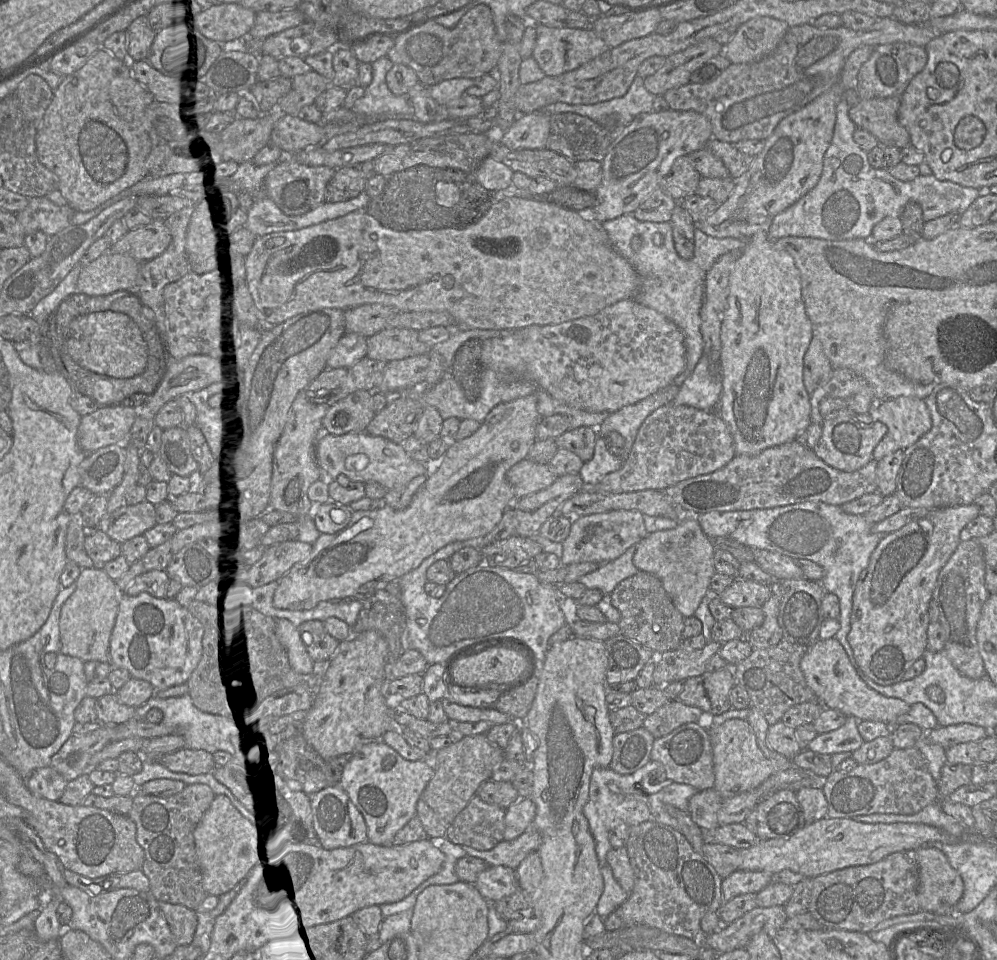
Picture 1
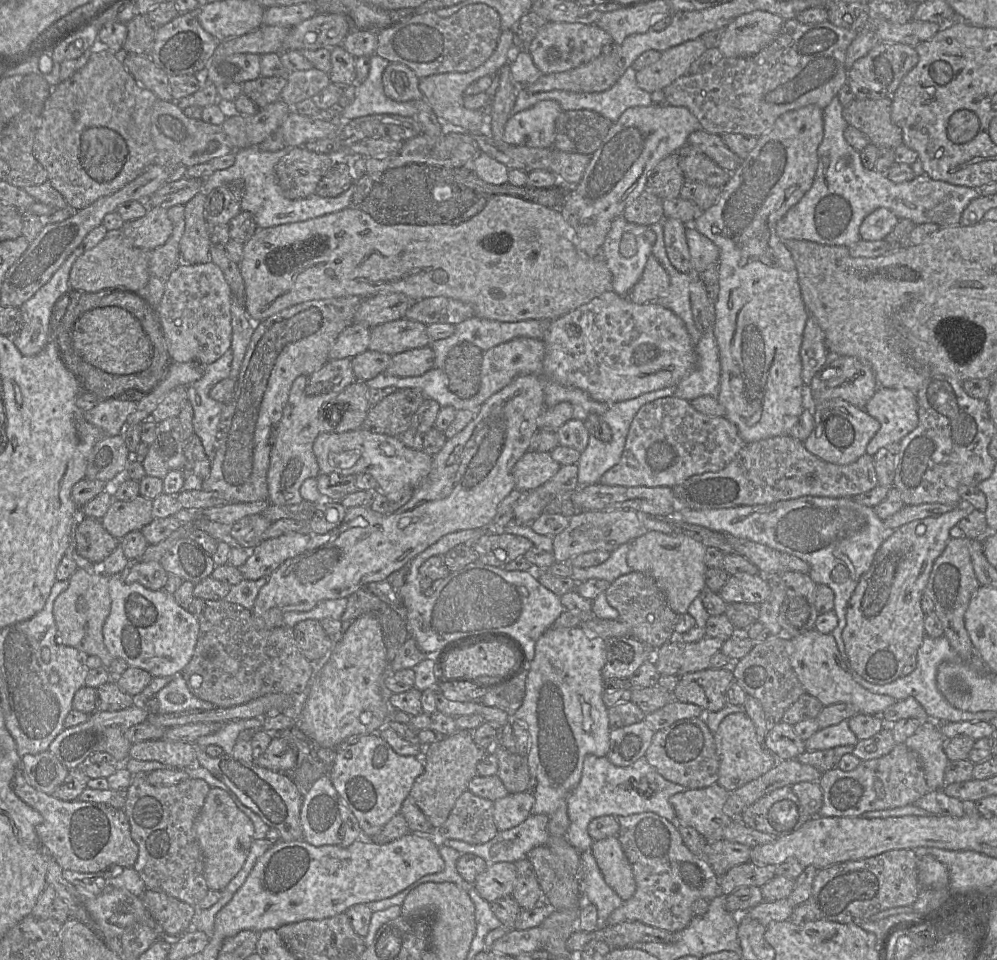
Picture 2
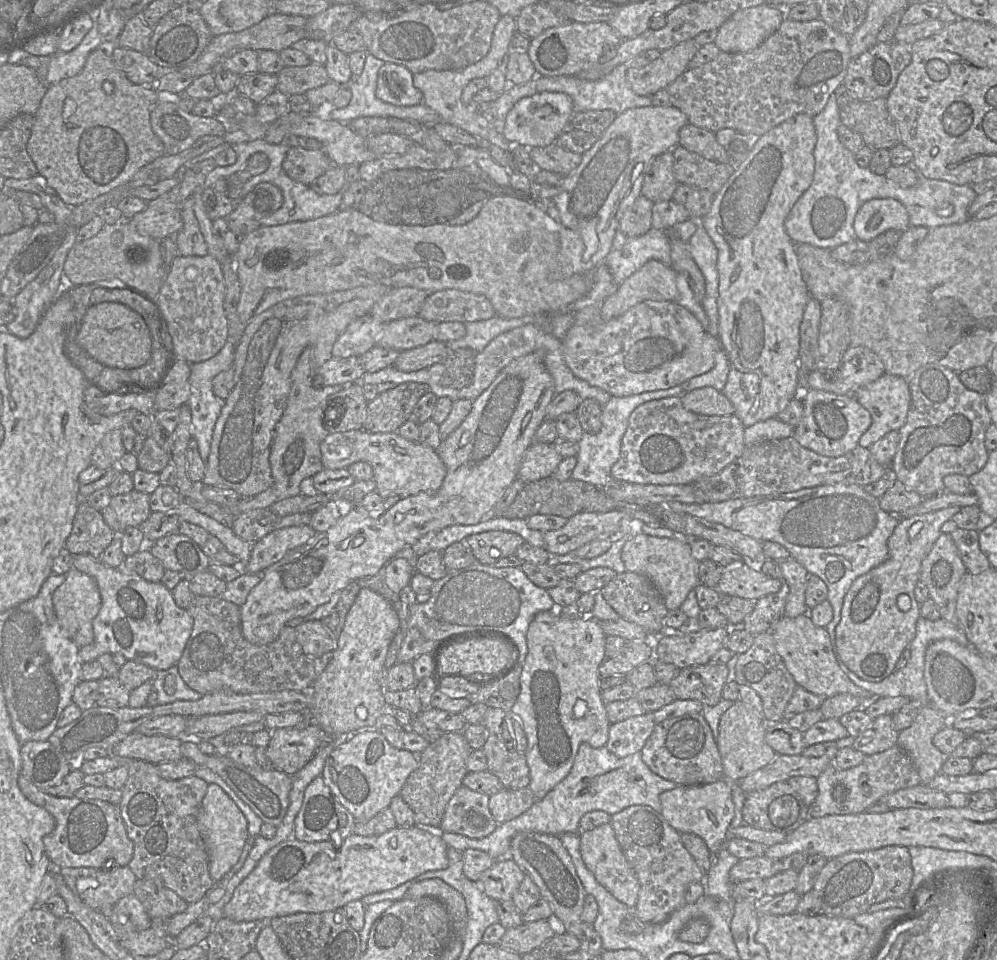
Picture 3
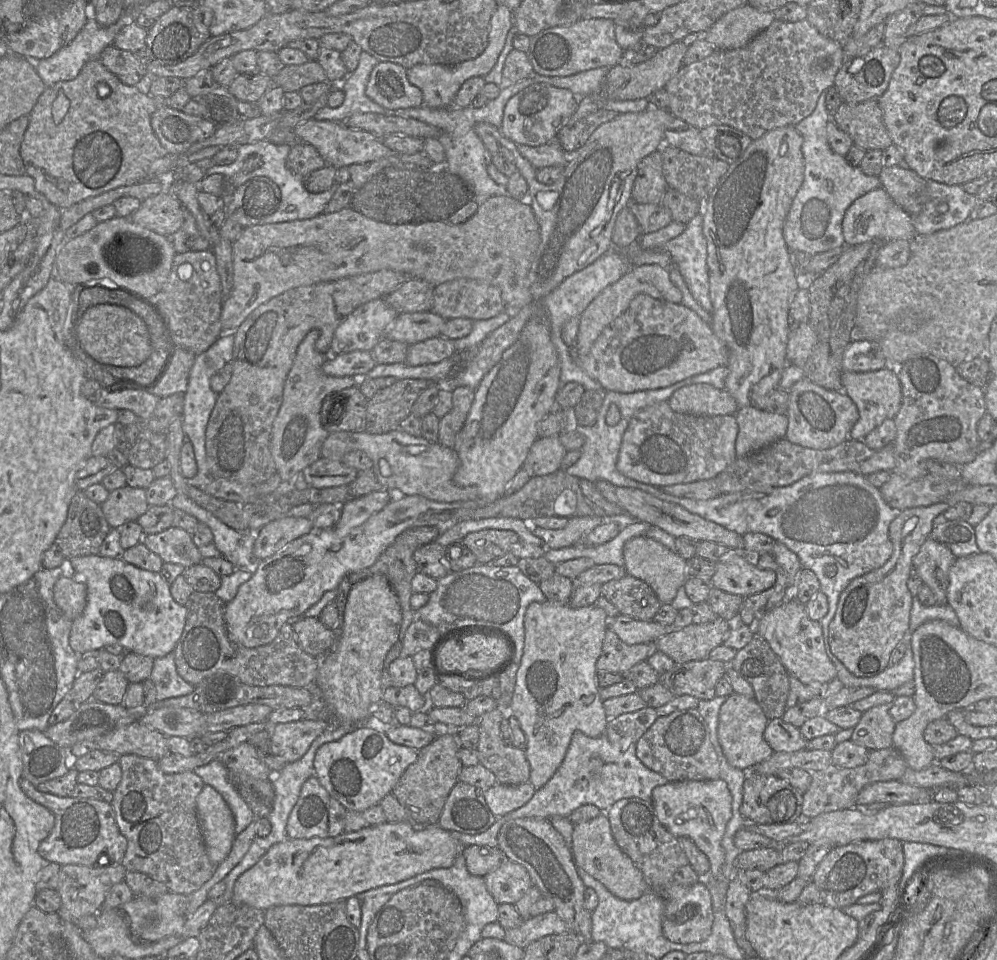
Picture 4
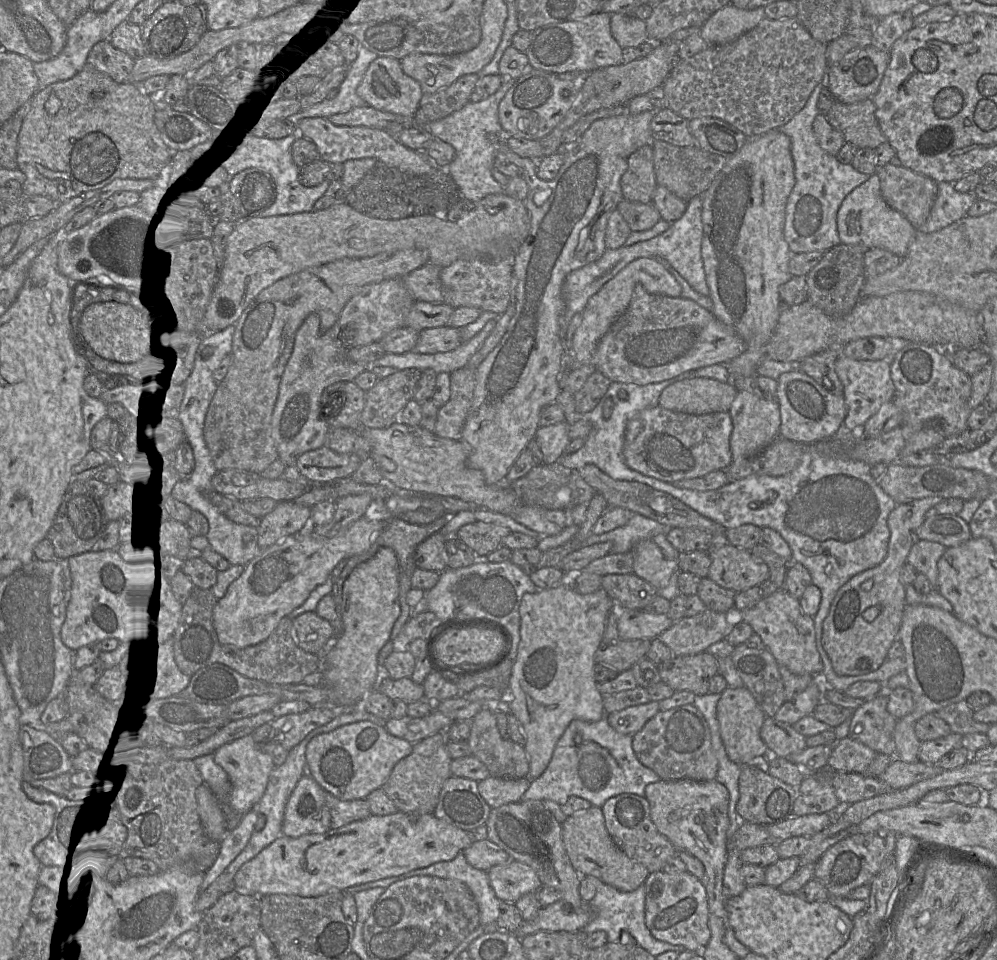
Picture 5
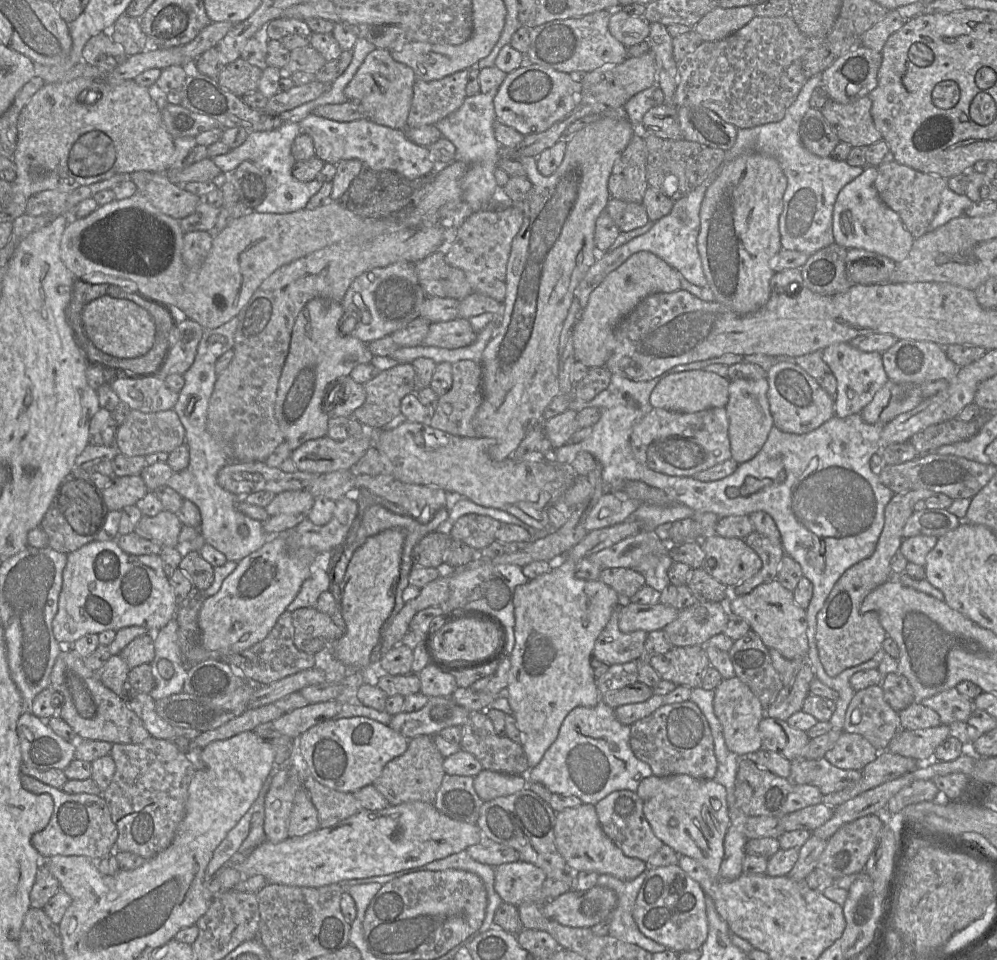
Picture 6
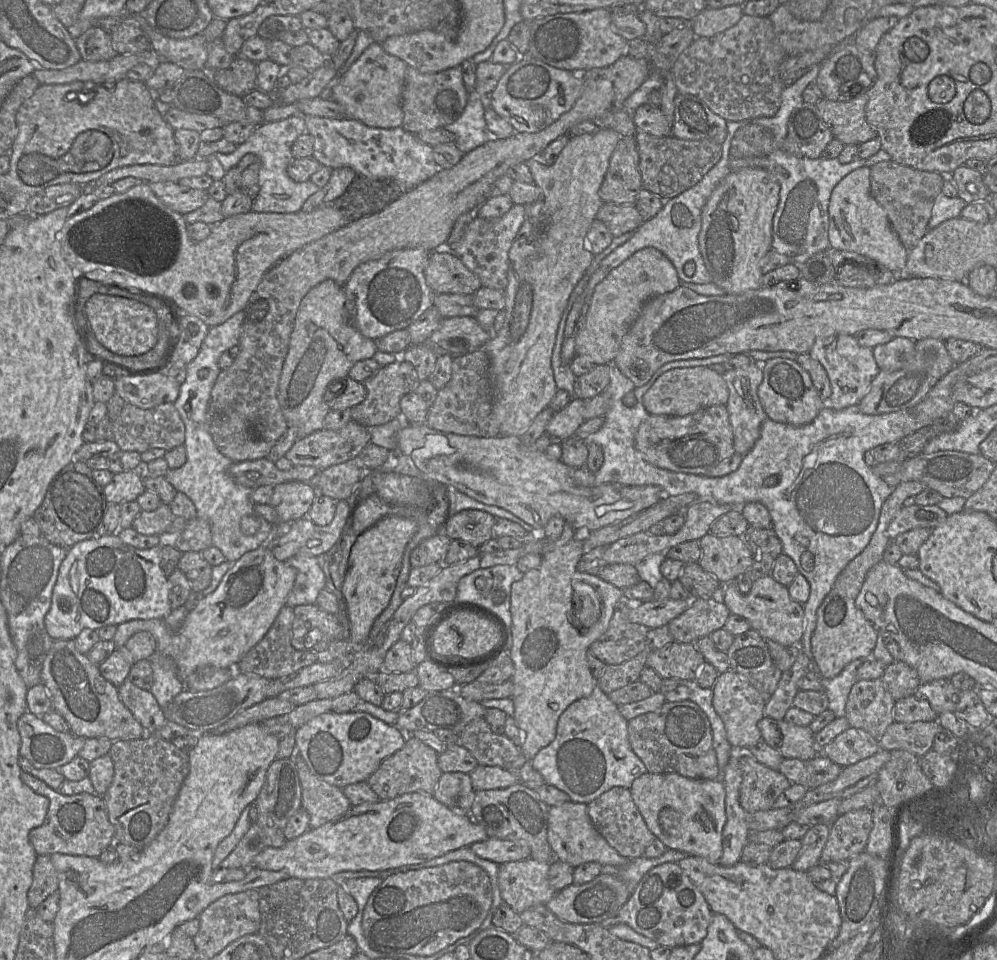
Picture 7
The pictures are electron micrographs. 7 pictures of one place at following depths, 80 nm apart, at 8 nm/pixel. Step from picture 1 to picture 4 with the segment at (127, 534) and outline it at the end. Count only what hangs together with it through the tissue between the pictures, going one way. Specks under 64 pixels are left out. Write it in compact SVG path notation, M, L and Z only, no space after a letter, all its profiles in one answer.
M129 485L111 491L101 506L111 528L137 521L149 508L146 490Z

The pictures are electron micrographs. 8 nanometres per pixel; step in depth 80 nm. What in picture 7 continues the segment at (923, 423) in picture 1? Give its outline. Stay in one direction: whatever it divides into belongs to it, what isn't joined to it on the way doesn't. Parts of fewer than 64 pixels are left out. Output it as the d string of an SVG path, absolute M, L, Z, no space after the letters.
M837 334L820 338L813 344L809 354L824 367L827 373L831 385L831 397L825 404L835 410L858 406L880 371L872 349L860 346L851 335Z

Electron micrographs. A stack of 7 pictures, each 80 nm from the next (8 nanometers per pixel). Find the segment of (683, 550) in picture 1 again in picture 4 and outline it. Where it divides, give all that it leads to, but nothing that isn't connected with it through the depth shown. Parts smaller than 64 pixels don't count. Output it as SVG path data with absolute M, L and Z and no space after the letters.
M637 536L628 540L624 545L623 555L626 573L649 584L662 604L672 604L679 588L689 577L686 559L647 536Z

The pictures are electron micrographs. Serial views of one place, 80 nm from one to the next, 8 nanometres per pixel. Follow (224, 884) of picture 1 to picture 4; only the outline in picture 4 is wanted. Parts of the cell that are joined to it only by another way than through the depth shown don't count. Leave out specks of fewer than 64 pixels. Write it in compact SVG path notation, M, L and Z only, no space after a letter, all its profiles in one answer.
M205 784L197 797L197 816L208 857L218 866L229 855L236 837L233 813L222 795Z

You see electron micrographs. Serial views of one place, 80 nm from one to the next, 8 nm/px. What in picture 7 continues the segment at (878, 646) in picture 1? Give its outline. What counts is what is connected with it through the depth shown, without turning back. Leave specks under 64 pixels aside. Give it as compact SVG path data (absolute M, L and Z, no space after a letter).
M907 481L893 489L882 505L878 526L869 544L839 574L832 590L818 608L816 628L811 637L811 649L814 662L822 677L833 679L854 660L867 659L872 656L878 638L878 630L856 607L855 600L861 591L867 573L883 560L887 545L893 541L886 532L889 524L905 506L905 500L915 498L925 487L920 482Z

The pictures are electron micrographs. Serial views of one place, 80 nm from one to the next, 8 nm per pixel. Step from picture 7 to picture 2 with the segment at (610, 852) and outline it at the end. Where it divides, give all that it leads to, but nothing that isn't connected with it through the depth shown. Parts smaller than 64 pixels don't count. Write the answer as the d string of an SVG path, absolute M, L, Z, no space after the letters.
M610 836L594 841L592 854L605 882L624 902L628 901L636 891L636 881L618 838Z

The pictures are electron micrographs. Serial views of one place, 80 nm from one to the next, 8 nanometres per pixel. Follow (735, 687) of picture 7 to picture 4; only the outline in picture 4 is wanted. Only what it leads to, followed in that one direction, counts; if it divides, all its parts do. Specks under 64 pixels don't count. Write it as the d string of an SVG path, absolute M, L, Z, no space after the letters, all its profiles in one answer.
M735 692L726 698L719 711L718 738L731 766L751 772L755 766L773 755L774 751L763 737L768 721L754 698Z

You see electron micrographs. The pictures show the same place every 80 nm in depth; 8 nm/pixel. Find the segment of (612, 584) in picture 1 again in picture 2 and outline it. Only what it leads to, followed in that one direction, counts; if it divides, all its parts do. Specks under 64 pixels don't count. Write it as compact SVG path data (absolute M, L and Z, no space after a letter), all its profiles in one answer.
M630 543L620 545L611 552L609 558L597 565L588 568L573 568L572 578L577 582L584 582L592 578L603 579L612 583L618 577L632 572L627 564L627 554Z

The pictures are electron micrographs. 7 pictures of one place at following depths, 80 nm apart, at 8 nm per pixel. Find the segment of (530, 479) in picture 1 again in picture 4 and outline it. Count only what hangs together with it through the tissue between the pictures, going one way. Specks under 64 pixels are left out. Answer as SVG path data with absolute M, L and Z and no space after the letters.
M539 436L531 446L524 467L531 476L544 476L561 469L567 450L560 436Z

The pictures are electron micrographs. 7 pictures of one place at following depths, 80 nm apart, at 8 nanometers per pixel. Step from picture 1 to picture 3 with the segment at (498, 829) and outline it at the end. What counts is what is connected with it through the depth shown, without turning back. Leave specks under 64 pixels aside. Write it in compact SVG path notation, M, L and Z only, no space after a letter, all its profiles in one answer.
M462 785L459 787L447 804L440 829L433 829L437 835L443 832L451 832L468 838L480 839L491 834L498 826L489 809L489 796L476 792Z

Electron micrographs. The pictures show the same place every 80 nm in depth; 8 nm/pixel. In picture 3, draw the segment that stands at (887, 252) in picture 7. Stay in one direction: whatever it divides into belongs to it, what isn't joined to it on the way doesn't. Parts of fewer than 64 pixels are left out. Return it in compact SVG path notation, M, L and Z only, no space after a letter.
M876 198L865 202L853 223L856 239L867 243L887 231L904 231L909 226L907 209L894 198Z

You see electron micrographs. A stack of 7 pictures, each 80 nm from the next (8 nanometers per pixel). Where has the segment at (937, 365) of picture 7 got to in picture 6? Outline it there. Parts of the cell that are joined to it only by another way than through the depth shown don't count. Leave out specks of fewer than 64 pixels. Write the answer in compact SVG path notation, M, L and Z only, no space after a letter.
M889 380L860 415L868 424L886 425L900 414L916 407L922 398L922 391L918 385L898 384Z

